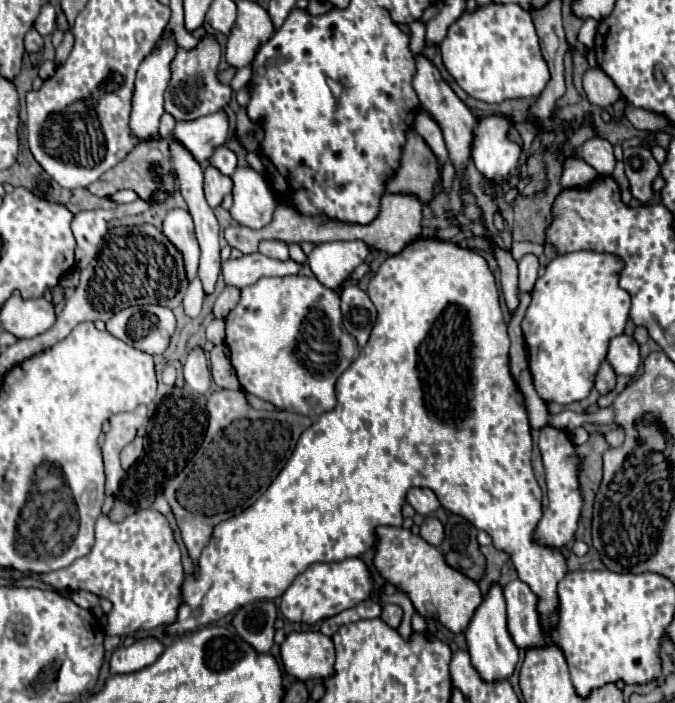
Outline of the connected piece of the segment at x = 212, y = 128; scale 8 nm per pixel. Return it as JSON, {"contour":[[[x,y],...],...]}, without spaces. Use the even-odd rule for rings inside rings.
{"contour":[[[219,110],[209,116],[201,116],[197,120],[183,120],[177,122],[173,136],[197,156],[199,162],[205,162],[211,154],[213,148],[225,144],[229,134],[229,116],[225,110]]]}

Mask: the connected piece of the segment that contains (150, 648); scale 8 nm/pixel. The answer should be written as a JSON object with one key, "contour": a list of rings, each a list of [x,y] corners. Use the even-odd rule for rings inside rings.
{"contour":[[[159,638],[137,640],[129,648],[119,646],[111,656],[111,674],[129,674],[153,664],[165,650]]]}

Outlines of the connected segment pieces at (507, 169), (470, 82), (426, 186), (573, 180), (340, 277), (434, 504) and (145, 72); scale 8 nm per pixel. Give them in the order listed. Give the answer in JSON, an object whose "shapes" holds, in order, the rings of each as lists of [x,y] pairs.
{"shapes":[[[[497,116],[477,122],[473,162],[477,170],[493,184],[503,184],[509,180],[519,166],[521,148],[517,142],[507,138],[507,130],[509,122]]],[[[489,4],[477,8],[473,14],[465,12],[449,26],[439,48],[443,66],[455,82],[471,98],[487,104],[499,104],[513,98],[537,98],[551,78],[531,14],[517,4]]],[[[407,132],[401,150],[401,162],[395,176],[385,182],[387,192],[413,192],[419,200],[429,202],[435,180],[439,178],[437,158],[417,132]]],[[[579,156],[565,158],[563,172],[561,172],[561,186],[569,188],[585,188],[595,180],[595,170]]],[[[363,240],[323,242],[313,248],[307,262],[323,286],[339,290],[343,282],[349,280],[351,272],[369,256],[369,252],[371,248]]],[[[411,488],[407,494],[407,502],[423,516],[433,514],[441,506],[435,492],[429,488]]],[[[171,34],[169,38],[161,40],[151,56],[147,56],[141,62],[141,68],[137,72],[137,84],[135,84],[135,96],[133,96],[133,112],[131,112],[131,128],[135,136],[145,136],[145,140],[159,140],[159,118],[165,112],[163,108],[163,92],[171,80],[171,62],[177,54],[177,42]]]]}

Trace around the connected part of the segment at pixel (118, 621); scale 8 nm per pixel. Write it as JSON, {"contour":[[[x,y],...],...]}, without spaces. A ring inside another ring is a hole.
{"contour":[[[153,508],[139,510],[123,522],[111,522],[107,514],[101,514],[95,524],[95,538],[91,552],[77,558],[71,566],[47,574],[29,572],[29,576],[55,590],[87,590],[111,600],[112,610],[107,615],[105,629],[109,636],[129,636],[137,630],[171,624],[177,618],[177,588],[181,588],[185,572],[181,566],[181,550],[167,518]]]}

